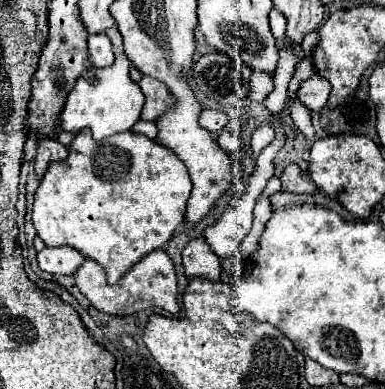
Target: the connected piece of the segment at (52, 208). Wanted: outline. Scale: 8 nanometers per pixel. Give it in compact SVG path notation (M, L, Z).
M83 128L75 134L65 160L51 162L41 178L33 202L33 224L37 236L47 246L69 244L85 258L99 262L107 272L107 282L115 284L135 262L145 254L165 246L175 228L185 218L187 198L191 194L191 180L185 164L173 150L137 132L119 132L95 142L91 130Z

